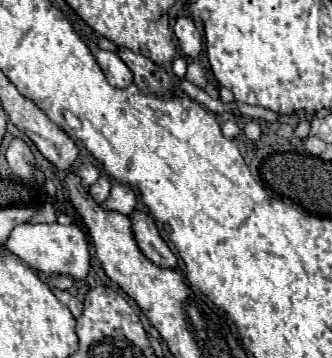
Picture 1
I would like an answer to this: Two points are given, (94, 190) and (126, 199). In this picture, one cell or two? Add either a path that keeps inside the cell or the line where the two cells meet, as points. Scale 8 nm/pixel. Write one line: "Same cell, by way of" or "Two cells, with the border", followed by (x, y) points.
Two cells, with the border (103, 205), (103, 203), (106, 201), (106, 198), (108, 198), (109, 196), (112, 182)

